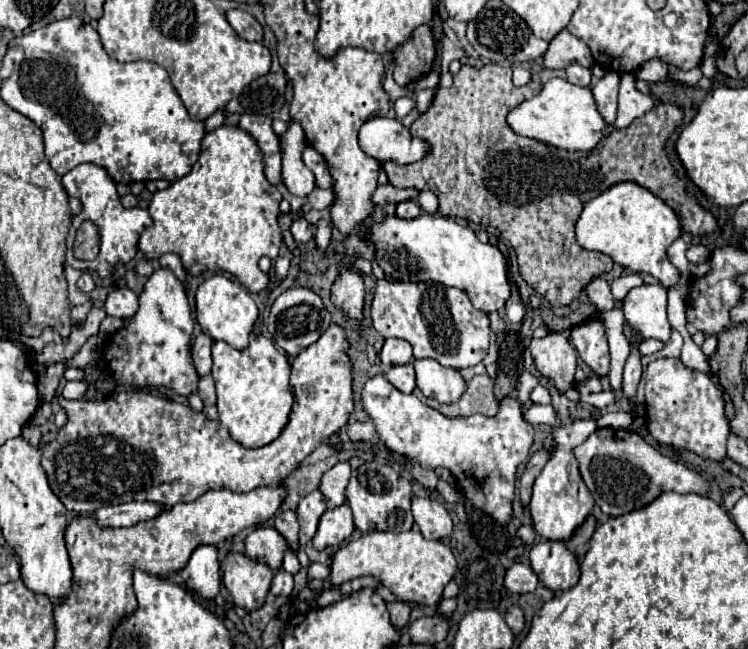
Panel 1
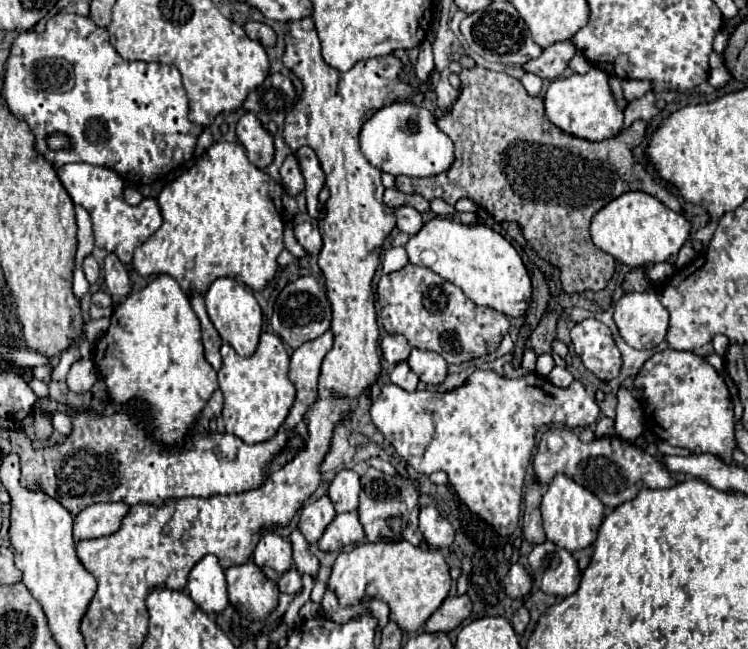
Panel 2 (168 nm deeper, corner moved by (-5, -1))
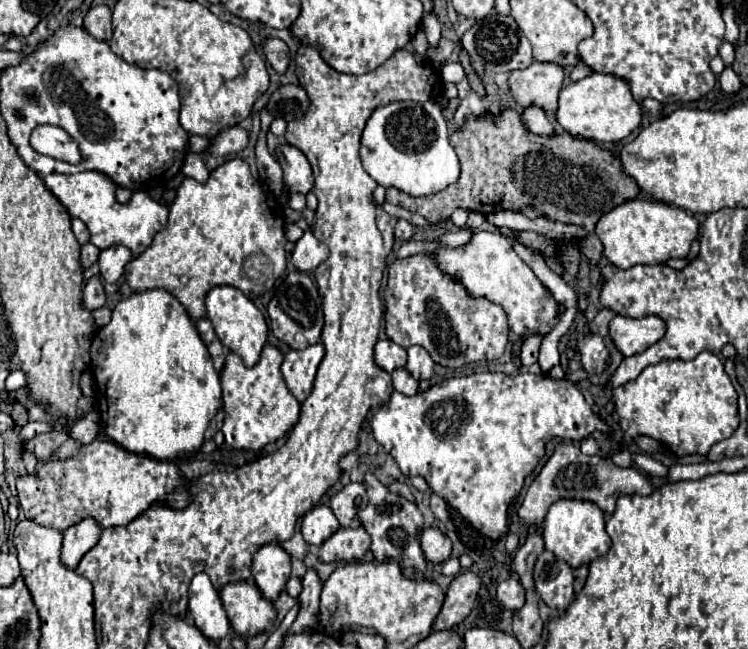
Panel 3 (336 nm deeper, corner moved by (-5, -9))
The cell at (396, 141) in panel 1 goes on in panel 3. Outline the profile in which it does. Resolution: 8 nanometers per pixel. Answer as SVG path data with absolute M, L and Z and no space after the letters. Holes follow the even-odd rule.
M398 101L378 107L362 133L360 159L366 173L384 187L396 187L410 195L430 195L452 185L460 175L454 147L448 143L448 129L440 105Z

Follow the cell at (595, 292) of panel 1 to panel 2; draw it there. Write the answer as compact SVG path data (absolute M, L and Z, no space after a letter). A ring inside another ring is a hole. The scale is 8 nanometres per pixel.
M656 291L626 293L614 305L614 321L620 337L636 349L642 349L642 335L650 335L652 347L662 343L668 329L668 311Z

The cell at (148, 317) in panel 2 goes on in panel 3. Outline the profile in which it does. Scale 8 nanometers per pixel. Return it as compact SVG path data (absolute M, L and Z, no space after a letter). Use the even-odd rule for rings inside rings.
M150 289L122 299L112 311L112 321L94 335L90 355L108 439L132 453L164 461L202 447L210 411L222 405L220 377L194 321L172 293Z

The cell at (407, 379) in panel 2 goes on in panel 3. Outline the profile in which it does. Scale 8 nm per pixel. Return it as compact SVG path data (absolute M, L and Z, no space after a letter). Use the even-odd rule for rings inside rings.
M396 369L392 371L392 387L402 395L416 395L418 381L406 369Z

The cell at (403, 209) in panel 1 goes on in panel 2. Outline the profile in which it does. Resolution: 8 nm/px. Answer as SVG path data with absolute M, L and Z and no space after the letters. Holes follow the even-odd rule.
M404 205L404 207L396 209L396 227L398 227L400 231L404 231L404 233L414 235L414 233L418 233L420 227L422 227L422 217L420 217L420 213L418 213L416 209Z

